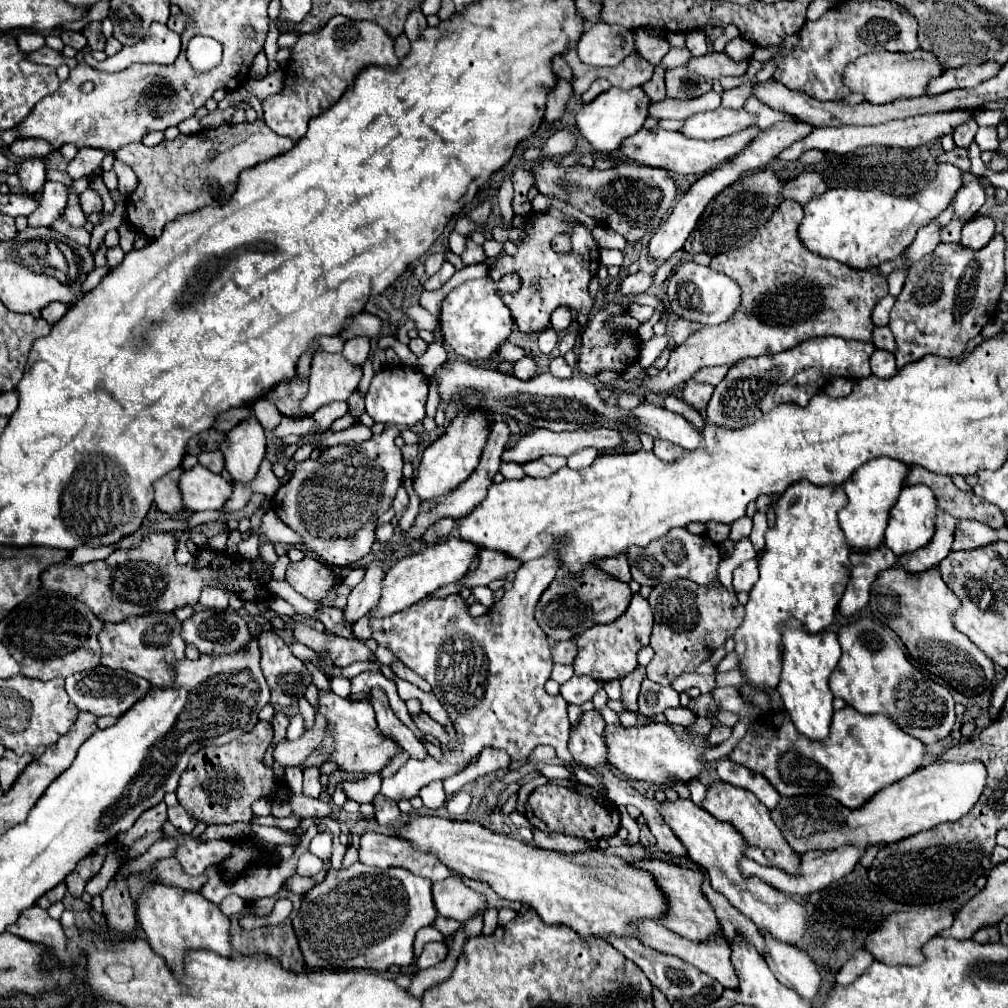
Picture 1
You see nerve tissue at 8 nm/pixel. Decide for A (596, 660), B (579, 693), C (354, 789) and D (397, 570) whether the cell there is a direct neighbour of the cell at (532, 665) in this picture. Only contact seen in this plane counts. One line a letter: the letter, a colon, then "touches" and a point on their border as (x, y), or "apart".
A: apart
B: touches (563, 698)
C: touches (380, 786)
D: touches (398, 611)

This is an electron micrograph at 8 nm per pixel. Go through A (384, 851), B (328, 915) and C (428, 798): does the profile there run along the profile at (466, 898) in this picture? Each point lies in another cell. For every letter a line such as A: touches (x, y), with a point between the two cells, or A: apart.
A: touches (442, 879)
B: touches (432, 899)
C: apart

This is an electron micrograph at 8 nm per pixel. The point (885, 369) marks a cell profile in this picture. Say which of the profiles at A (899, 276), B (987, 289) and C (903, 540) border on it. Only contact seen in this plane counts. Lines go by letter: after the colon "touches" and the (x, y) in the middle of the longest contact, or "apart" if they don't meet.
A: apart
B: touches (895, 361)
C: apart

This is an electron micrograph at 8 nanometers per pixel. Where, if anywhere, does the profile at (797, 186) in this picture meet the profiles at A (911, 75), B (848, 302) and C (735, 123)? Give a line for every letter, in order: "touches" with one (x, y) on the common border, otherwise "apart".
A: apart
B: touches (793, 202)
C: apart

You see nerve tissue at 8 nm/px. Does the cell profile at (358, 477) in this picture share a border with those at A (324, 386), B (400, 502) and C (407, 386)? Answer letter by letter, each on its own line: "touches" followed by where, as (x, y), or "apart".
A: apart
B: touches (396, 492)
C: touches (394, 424)

